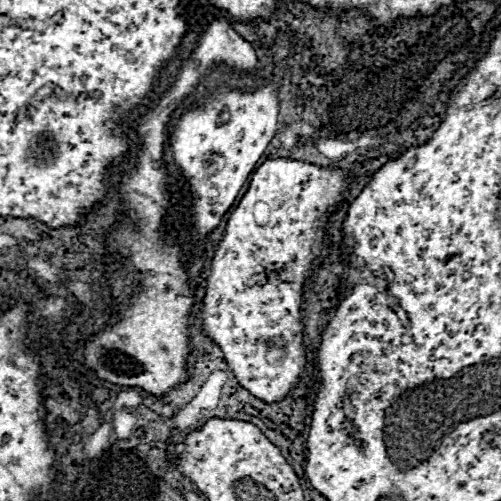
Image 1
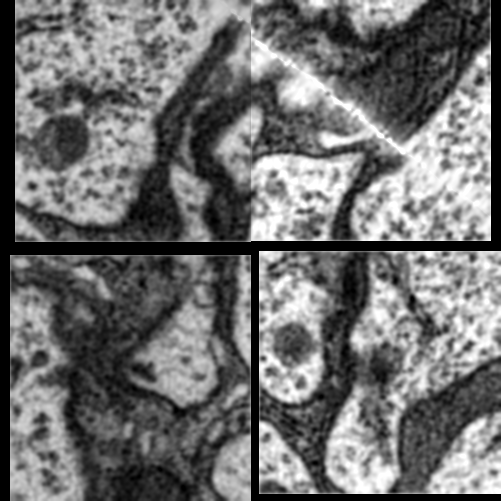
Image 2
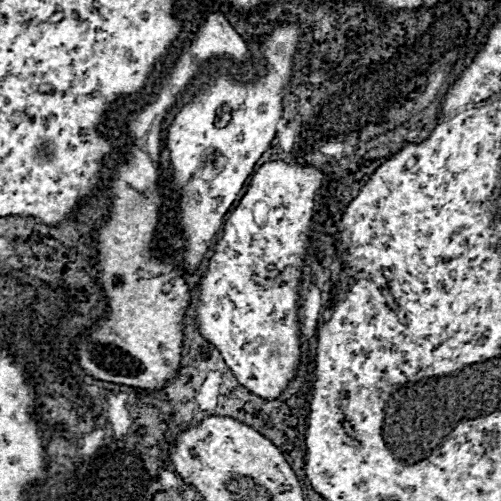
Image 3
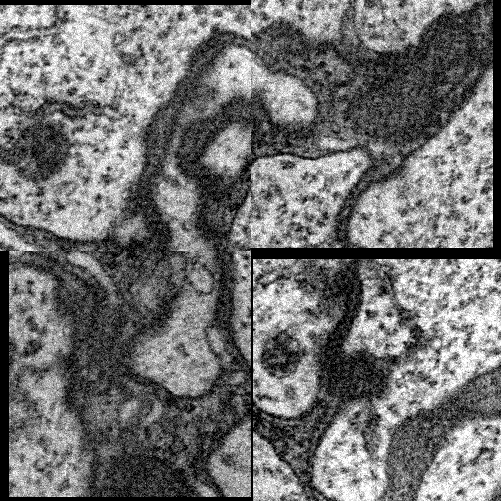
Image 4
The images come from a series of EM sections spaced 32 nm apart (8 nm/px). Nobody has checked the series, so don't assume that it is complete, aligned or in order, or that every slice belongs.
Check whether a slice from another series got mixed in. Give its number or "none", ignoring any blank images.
none

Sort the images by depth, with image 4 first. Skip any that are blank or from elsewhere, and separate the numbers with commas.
4, 2, 1, 3

